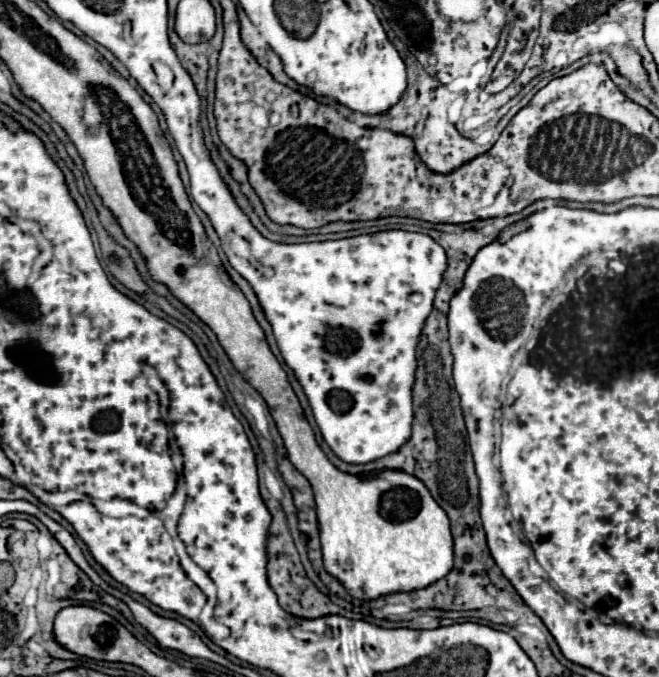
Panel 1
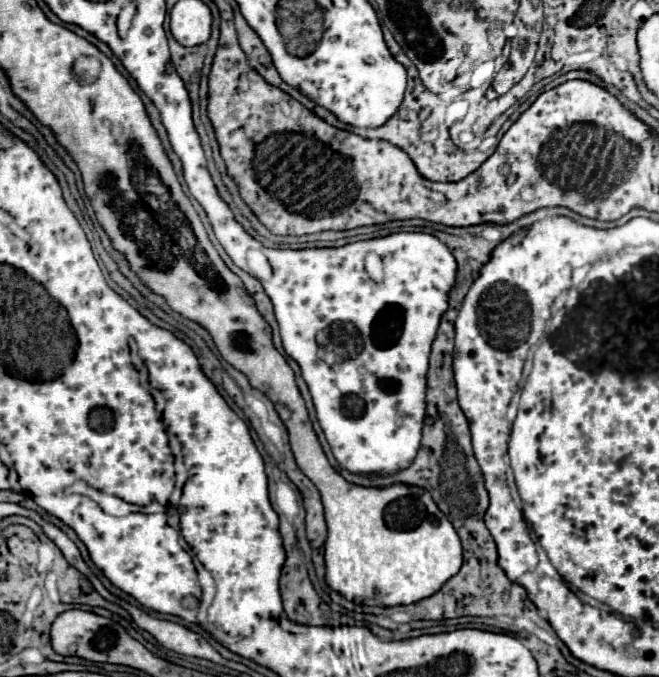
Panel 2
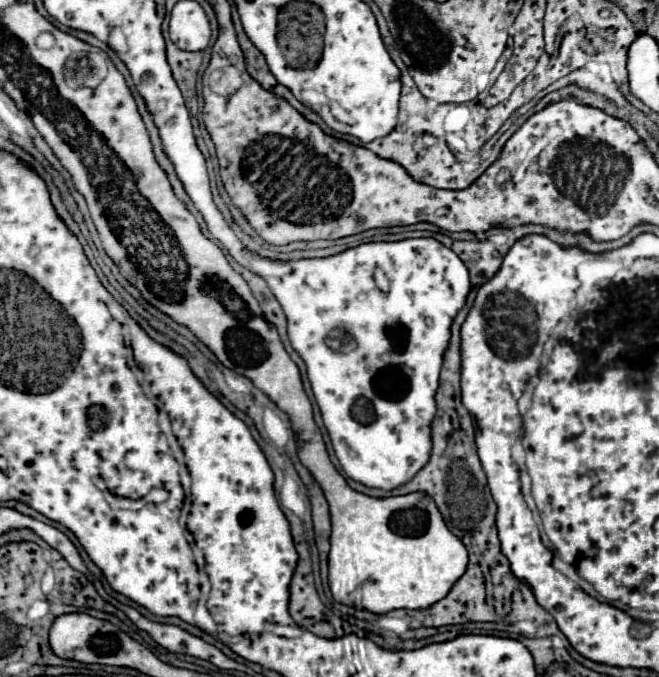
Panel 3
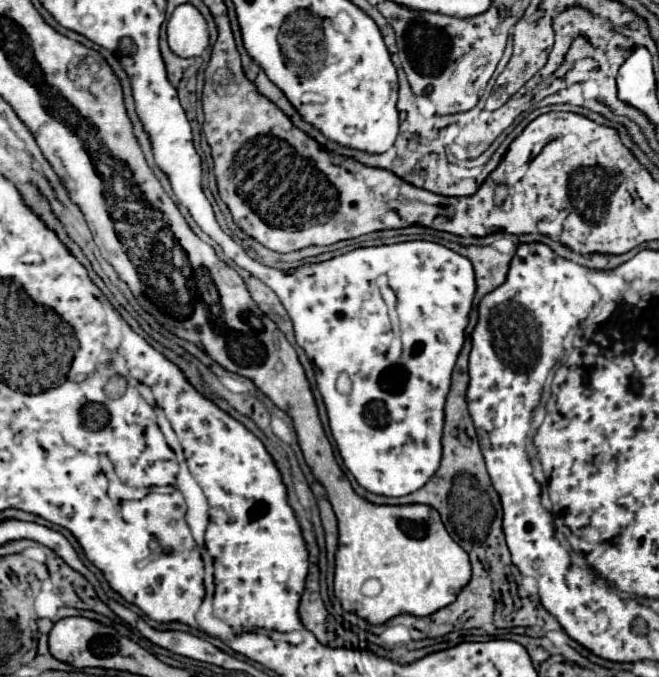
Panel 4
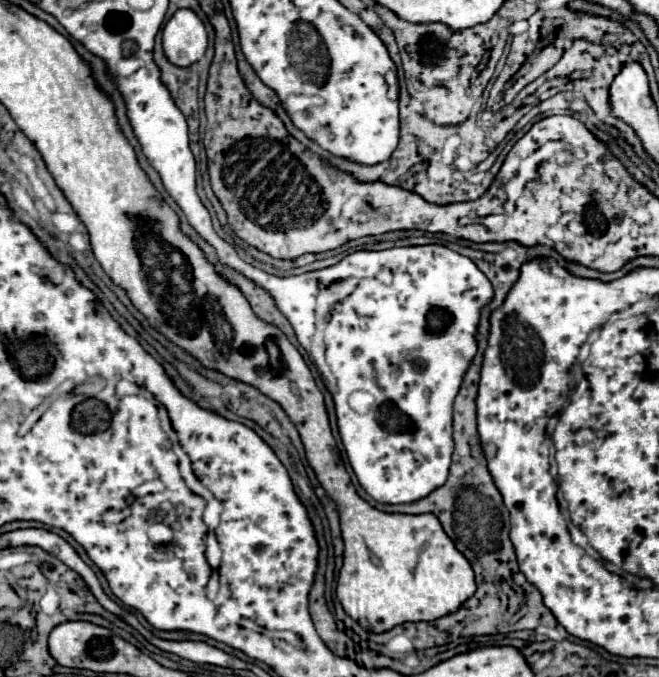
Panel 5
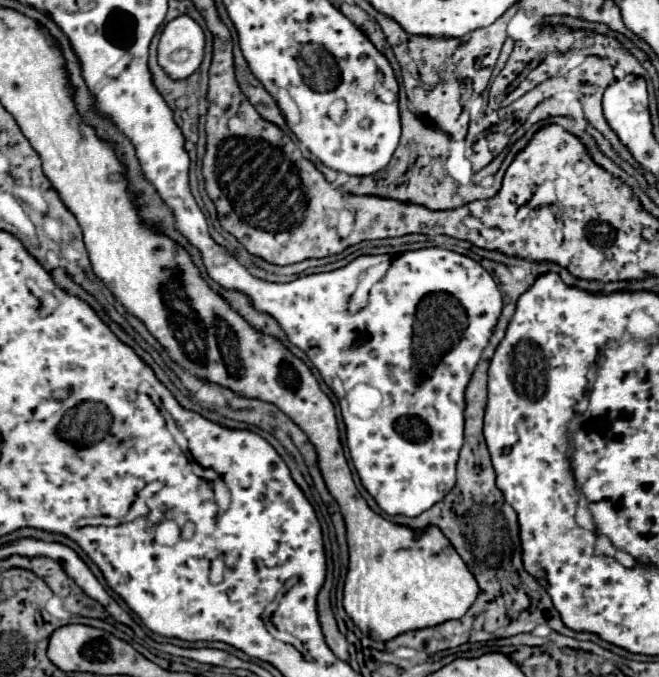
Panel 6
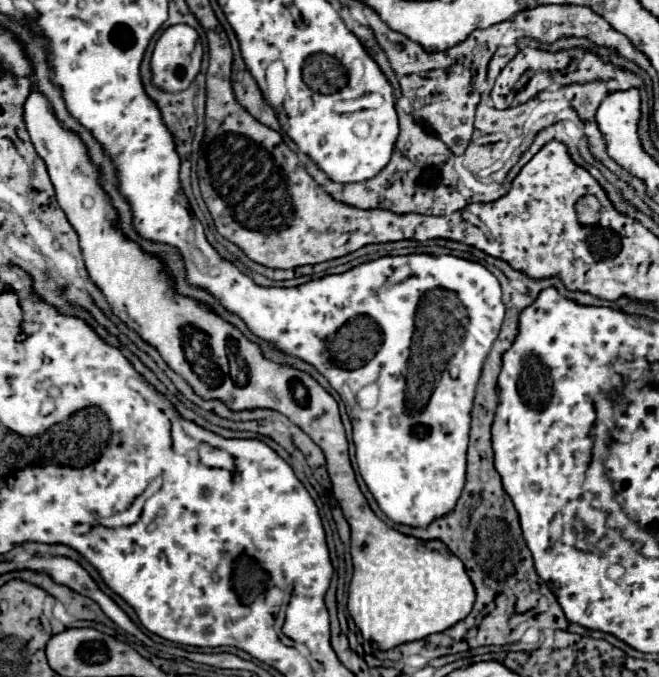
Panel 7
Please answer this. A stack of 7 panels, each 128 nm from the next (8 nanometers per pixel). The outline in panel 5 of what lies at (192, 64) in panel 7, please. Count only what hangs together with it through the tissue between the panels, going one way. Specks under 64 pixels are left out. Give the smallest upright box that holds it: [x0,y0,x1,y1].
[162,10,208,68]

